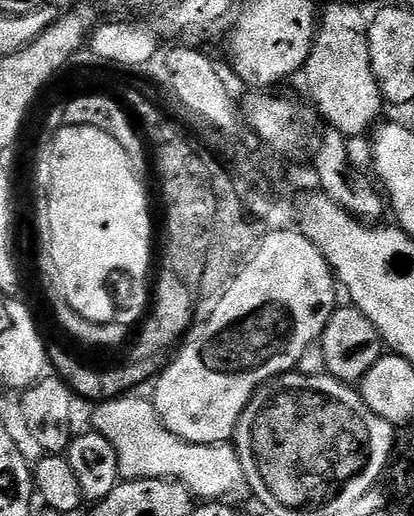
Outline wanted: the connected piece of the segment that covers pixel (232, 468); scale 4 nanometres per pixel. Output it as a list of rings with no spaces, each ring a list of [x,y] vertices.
[[[121,396],[101,402],[92,414],[91,429],[106,436],[118,452],[118,468],[124,480],[134,478],[171,478],[187,486],[200,500],[224,500],[227,494],[245,493],[246,483],[235,445],[215,442],[209,446],[194,444],[174,436],[160,423],[155,405],[144,398]]]

